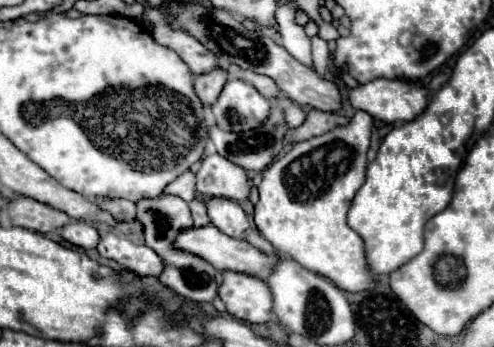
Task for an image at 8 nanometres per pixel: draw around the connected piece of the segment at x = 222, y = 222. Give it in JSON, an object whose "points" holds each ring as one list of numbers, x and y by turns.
{"points":[[208,199,206,201,210,221,226,235,234,239,246,239,246,231,250,229,250,221,242,207,230,199]]}

